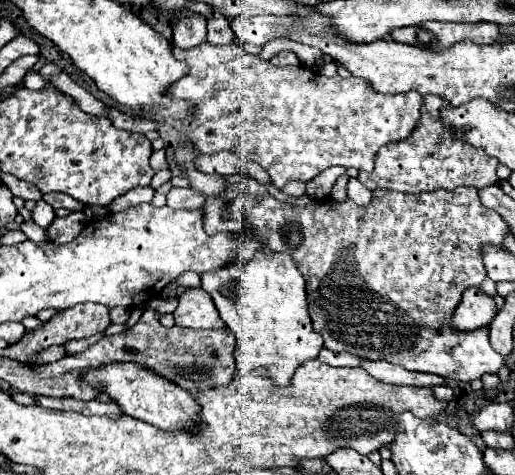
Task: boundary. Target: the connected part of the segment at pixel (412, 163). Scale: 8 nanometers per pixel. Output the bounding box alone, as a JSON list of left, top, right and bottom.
[359,96,497,194]

